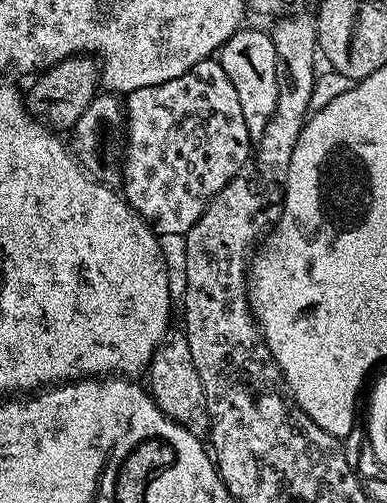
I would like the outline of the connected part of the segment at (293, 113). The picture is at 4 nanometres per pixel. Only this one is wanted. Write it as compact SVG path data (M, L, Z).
M290 16L285 20L277 21L273 25L276 27L271 27L270 30L272 39L274 40L274 48L276 49L276 64L280 67L280 77L278 79L278 104L276 105L276 113L268 118L266 128L258 136L254 144L256 170L260 173L260 178L264 182L268 182L273 178L274 181L280 182L280 184L287 183L288 165L290 164L290 156L294 156L294 144L298 144L298 136L302 132L310 111L313 109L312 97L316 94L316 58L318 62L316 19L312 16L308 16L308 18L300 17Z

